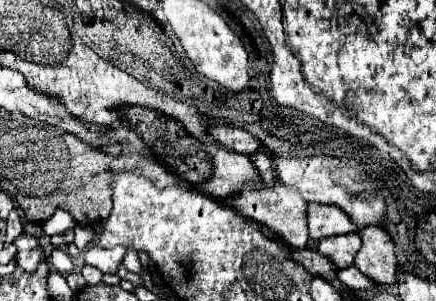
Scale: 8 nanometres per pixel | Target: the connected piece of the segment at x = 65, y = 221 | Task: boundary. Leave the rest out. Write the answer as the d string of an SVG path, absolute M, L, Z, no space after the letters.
M56 209L54 215L42 224L44 233L47 236L62 235L70 229L74 229L77 222L74 218L64 211L64 209Z

